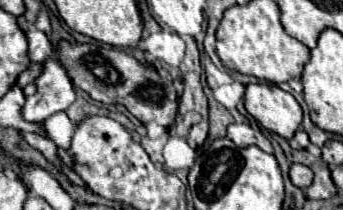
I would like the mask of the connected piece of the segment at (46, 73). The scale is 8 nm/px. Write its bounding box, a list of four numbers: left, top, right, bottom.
[22,58,76,122]

